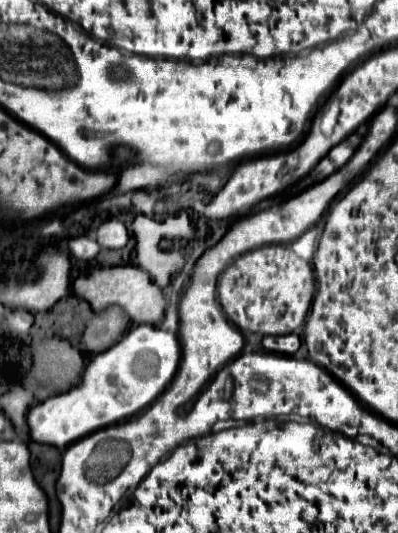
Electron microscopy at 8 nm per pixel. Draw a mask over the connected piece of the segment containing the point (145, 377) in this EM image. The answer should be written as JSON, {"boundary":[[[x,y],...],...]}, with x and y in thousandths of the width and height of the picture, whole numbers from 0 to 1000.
{"boundary":[[[374,608],[334,612],[294,645],[219,679],[209,713],[198,713],[188,728],[173,728],[148,743],[123,743],[108,758],[93,758],[68,773],[78,826],[138,841],[168,841],[249,803],[339,780],[430,717],[450,687],[450,668],[455,653],[445,627]]]}

